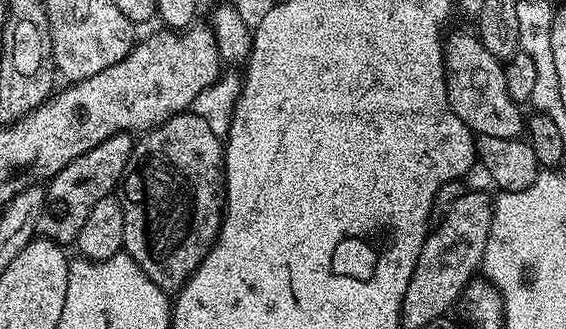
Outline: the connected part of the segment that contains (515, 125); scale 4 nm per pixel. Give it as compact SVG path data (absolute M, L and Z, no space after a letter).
M451 30L444 39L446 52L446 92L452 113L468 125L475 136L517 139L524 131L523 108L508 97L503 60L492 57L477 34Z

